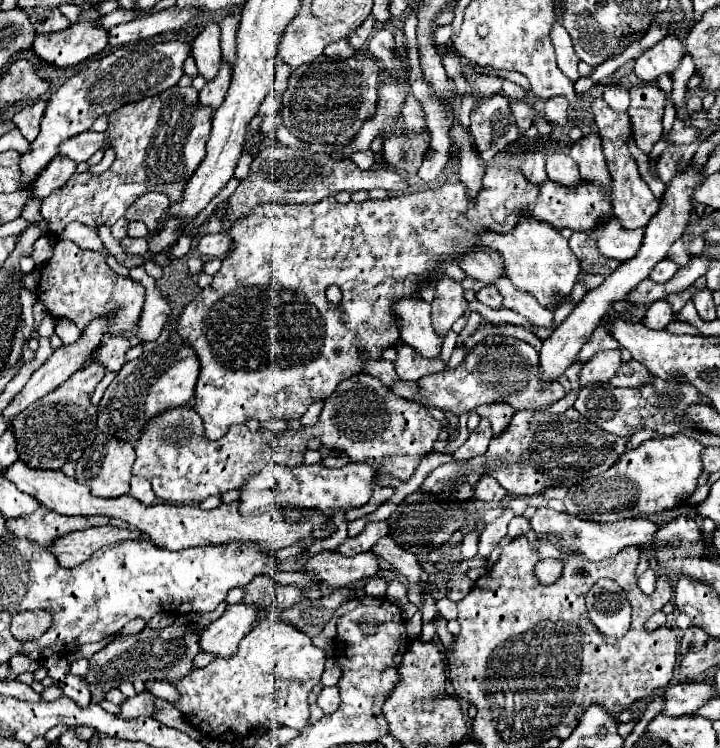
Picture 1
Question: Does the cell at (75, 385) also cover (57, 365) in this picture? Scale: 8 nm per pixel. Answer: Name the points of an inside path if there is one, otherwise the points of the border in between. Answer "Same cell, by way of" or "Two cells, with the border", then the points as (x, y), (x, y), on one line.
Two cells, with the border (24, 410), (30, 404), (34, 404), (34, 402), (46, 396), (47, 393), (58, 388), (60, 384), (63, 384), (72, 374), (81, 370), (88, 363)

